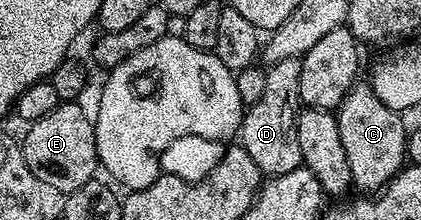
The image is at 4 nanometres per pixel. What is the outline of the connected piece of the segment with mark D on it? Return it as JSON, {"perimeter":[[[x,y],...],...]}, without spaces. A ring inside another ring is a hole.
{"perimeter":[[[300,58],[281,60],[265,71],[267,86],[263,88],[263,97],[248,104],[241,116],[239,128],[239,146],[245,150],[261,170],[262,176],[272,177],[291,173],[291,169],[302,166],[301,150],[297,140],[297,113],[303,104],[299,97]]]}

